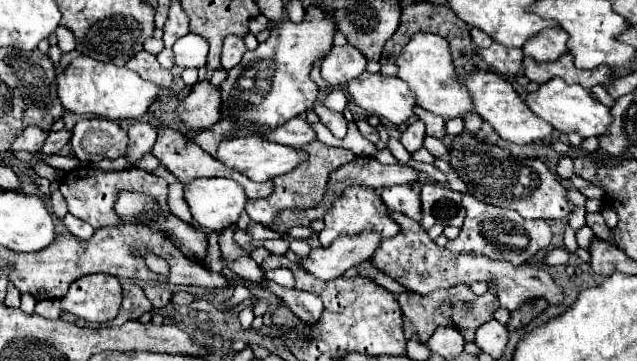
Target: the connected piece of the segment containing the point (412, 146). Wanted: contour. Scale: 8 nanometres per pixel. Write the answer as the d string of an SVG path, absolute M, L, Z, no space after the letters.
M417 120L401 134L401 144L411 154L423 146L423 138L425 138L425 124L421 120Z

